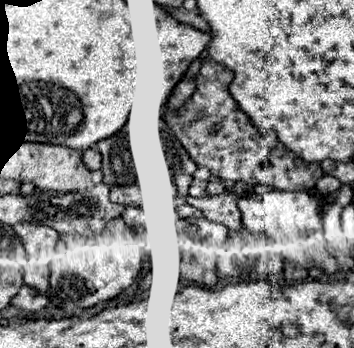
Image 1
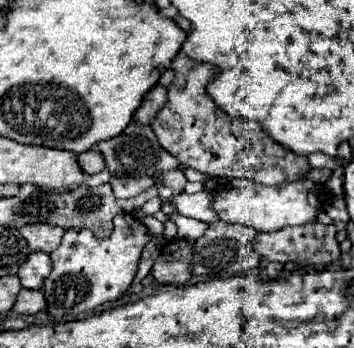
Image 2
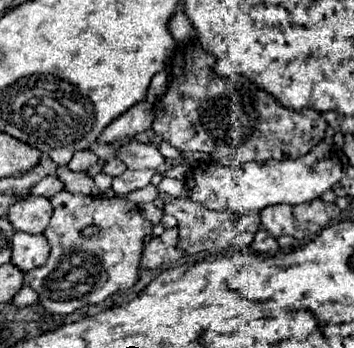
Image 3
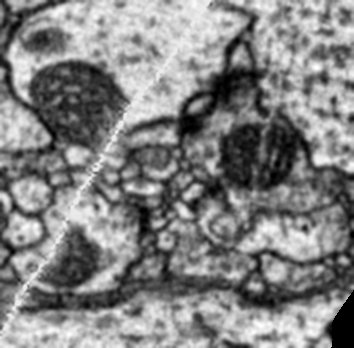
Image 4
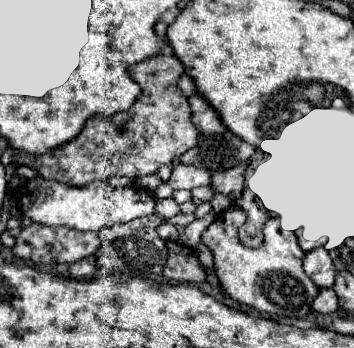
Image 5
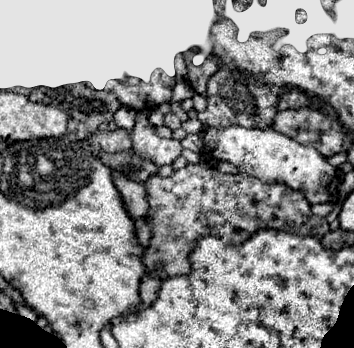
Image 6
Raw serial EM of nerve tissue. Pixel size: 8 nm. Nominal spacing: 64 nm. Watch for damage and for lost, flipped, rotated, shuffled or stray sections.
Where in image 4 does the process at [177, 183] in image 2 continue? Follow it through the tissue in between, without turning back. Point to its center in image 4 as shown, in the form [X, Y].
[157, 165]

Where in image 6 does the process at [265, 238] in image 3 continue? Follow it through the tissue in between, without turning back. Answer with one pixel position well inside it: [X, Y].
[296, 98]

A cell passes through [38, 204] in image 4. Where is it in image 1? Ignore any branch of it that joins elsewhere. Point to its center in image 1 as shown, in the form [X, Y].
[38, 240]

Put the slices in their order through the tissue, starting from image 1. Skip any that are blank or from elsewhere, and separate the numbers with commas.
1, 2, 5, 6, 3, 4

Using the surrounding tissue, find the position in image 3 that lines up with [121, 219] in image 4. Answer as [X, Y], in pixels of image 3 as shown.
[120, 217]

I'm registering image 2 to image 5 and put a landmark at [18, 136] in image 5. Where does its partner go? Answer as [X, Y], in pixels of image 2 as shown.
[335, 136]

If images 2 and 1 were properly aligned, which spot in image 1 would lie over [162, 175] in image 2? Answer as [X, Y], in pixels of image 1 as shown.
[182, 176]

